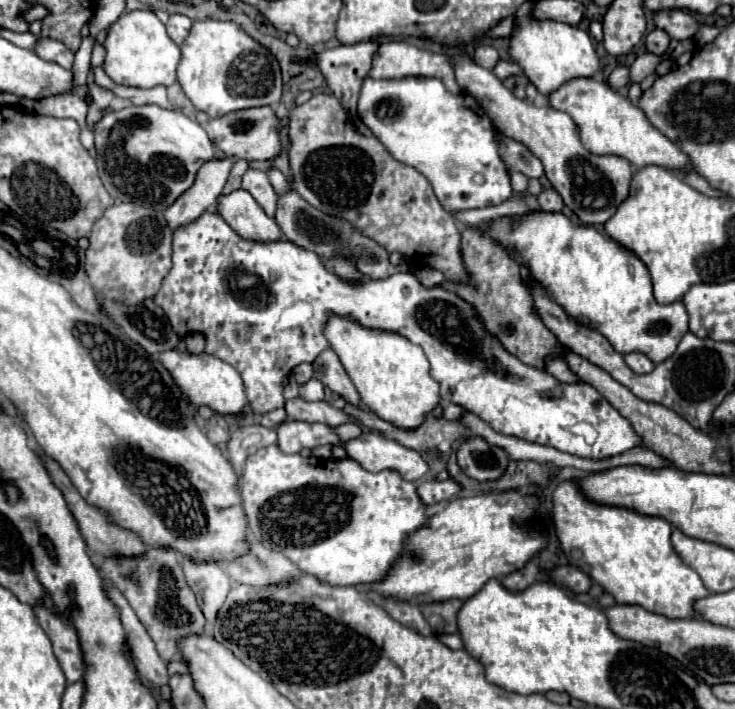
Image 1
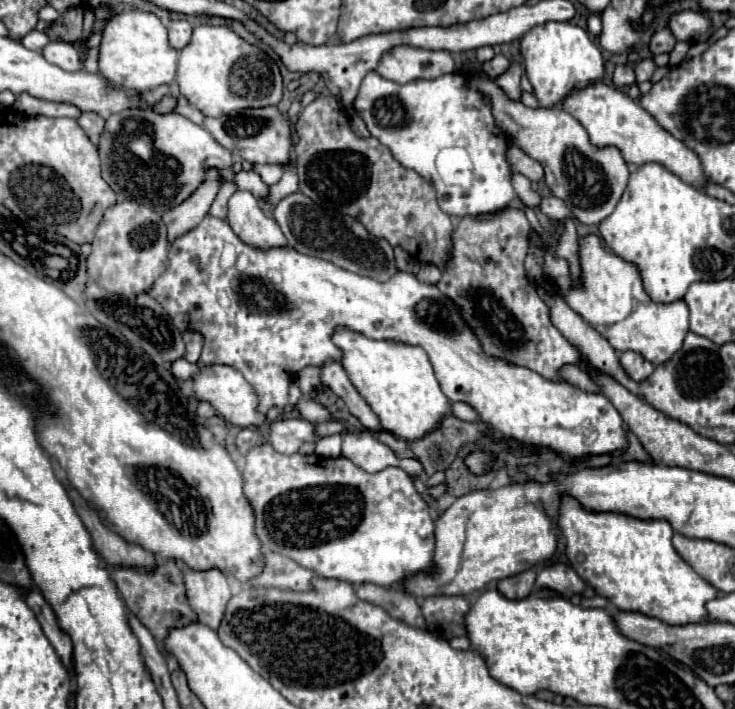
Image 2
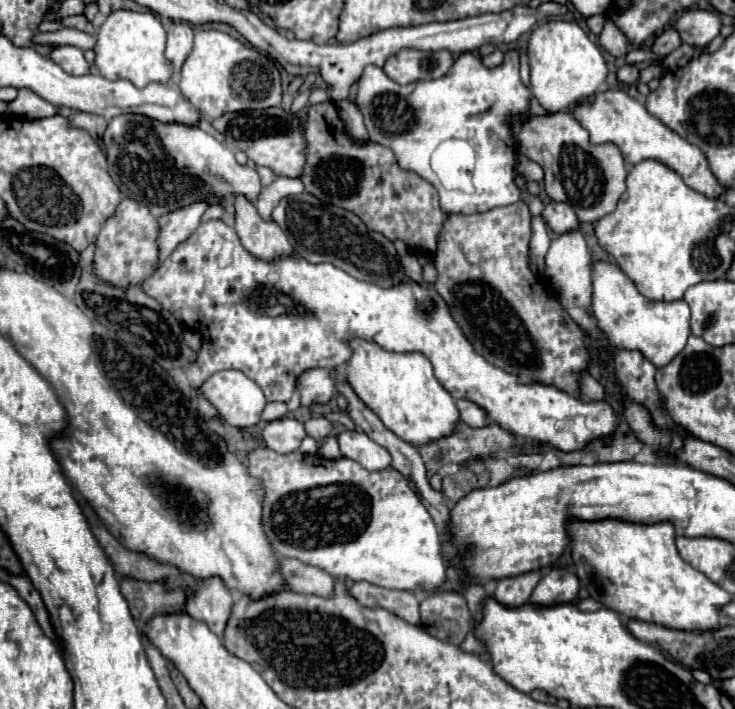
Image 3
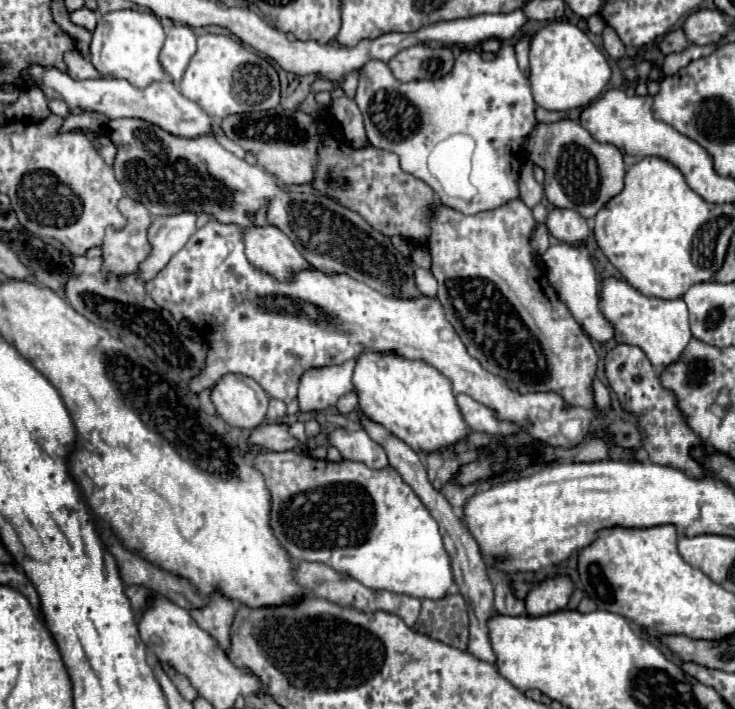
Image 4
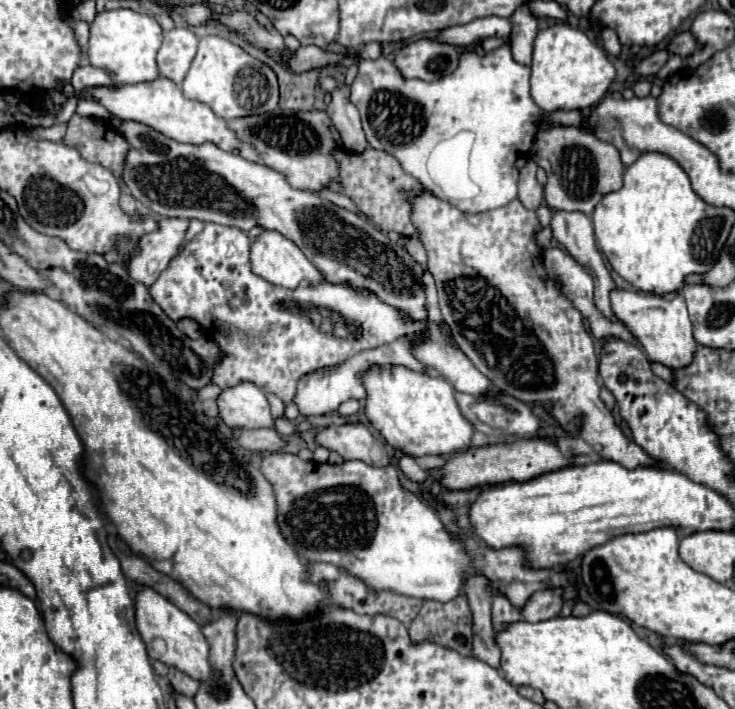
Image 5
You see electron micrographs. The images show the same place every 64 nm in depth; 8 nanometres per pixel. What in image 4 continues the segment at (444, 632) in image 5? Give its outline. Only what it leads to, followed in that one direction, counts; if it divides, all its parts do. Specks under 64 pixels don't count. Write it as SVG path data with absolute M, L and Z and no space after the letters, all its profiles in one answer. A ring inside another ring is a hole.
M448 594L440 600L422 600L414 630L424 632L448 646L466 650L468 610L464 598L460 594Z

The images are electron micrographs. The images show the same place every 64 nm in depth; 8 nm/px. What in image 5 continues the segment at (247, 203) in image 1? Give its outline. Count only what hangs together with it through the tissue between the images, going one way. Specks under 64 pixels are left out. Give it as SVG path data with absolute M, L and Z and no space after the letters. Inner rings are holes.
M262 230L258 234L258 238L254 242L250 242L250 264L252 264L254 274L262 276L264 280L268 280L276 286L284 286L284 288L296 288L304 278L310 282L324 280L322 274L302 254L302 250L292 240L288 240L286 236L282 236L276 230Z

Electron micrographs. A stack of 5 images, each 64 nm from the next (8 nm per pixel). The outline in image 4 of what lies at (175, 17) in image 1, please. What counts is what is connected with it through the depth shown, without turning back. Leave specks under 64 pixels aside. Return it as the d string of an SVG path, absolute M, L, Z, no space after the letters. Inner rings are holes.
M174 24L166 36L160 62L176 84L180 82L194 52L196 52L196 34L192 32L192 28L186 24Z

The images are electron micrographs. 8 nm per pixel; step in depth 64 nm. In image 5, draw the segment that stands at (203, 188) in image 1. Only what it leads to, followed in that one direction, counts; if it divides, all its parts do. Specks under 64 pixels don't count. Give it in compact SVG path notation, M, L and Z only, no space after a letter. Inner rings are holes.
M158 218L160 228L140 238L138 254L126 264L130 276L144 286L150 286L168 262L176 256L178 248L186 240L190 220L184 218Z

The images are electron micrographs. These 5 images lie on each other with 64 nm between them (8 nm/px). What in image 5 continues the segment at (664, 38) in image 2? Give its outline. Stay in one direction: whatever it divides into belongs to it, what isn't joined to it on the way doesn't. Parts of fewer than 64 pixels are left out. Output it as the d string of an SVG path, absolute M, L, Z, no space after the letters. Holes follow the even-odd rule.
M680 32L680 34L676 34L676 36L668 42L666 50L668 50L670 54L678 54L678 56L682 56L682 58L688 58L690 54L696 52L696 40L694 40L694 36L692 36L690 32Z

